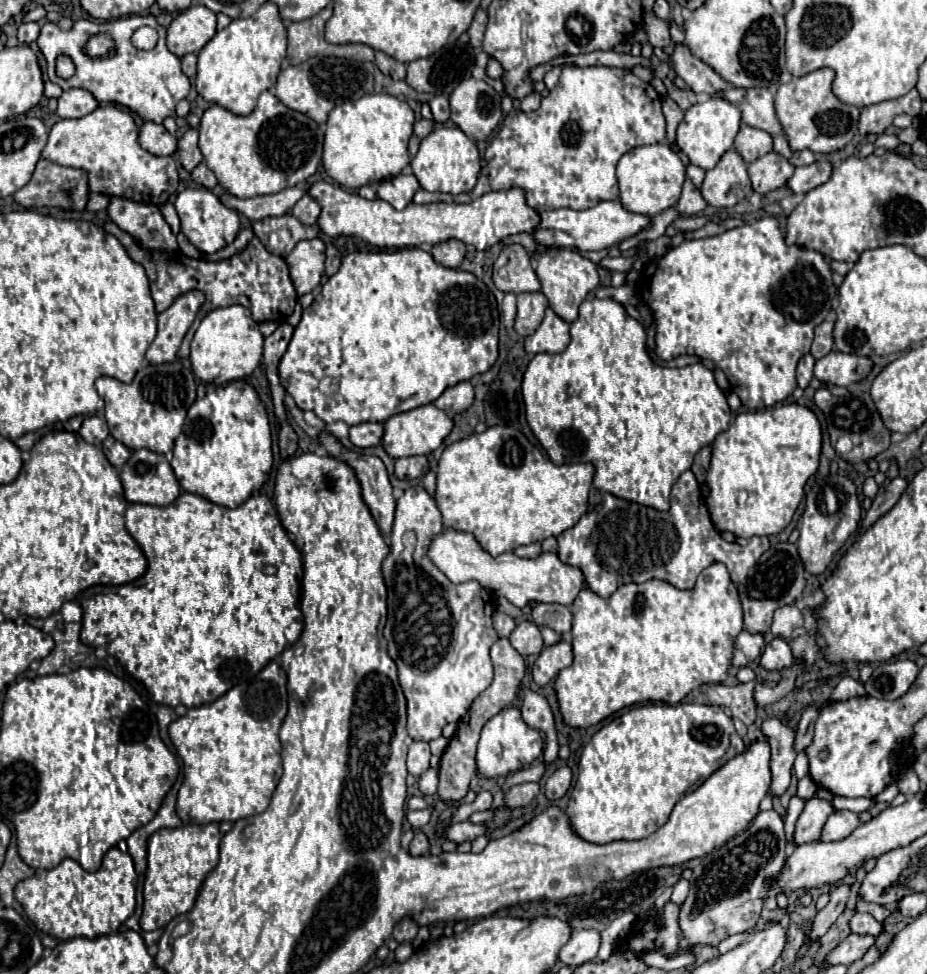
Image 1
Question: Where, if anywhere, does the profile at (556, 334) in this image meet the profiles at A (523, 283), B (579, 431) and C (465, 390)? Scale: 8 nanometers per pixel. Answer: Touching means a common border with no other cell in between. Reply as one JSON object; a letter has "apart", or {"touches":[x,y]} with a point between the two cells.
{"A":"apart","B":{"touches":[556,352]},"C":"apart"}

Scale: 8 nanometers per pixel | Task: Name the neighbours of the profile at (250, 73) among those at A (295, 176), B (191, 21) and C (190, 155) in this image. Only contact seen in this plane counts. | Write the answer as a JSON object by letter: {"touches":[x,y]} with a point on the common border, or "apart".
{"A":{"touches":[240,114]},"B":{"touches":[207,42]},"C":"apart"}

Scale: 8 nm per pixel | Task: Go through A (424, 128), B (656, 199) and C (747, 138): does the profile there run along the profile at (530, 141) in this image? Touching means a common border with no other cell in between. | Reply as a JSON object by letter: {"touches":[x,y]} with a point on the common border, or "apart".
{"A":"apart","B":{"touches":[621,157]},"C":"apart"}

